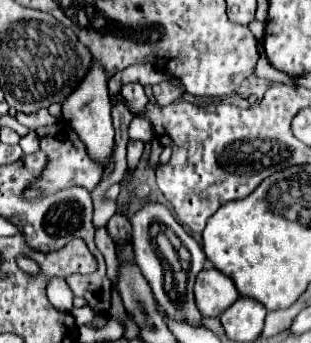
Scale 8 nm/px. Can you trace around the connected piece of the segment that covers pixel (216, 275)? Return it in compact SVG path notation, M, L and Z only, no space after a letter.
M203 268L195 282L195 304L203 318L221 316L233 300L239 298L239 292L229 276L217 268Z

